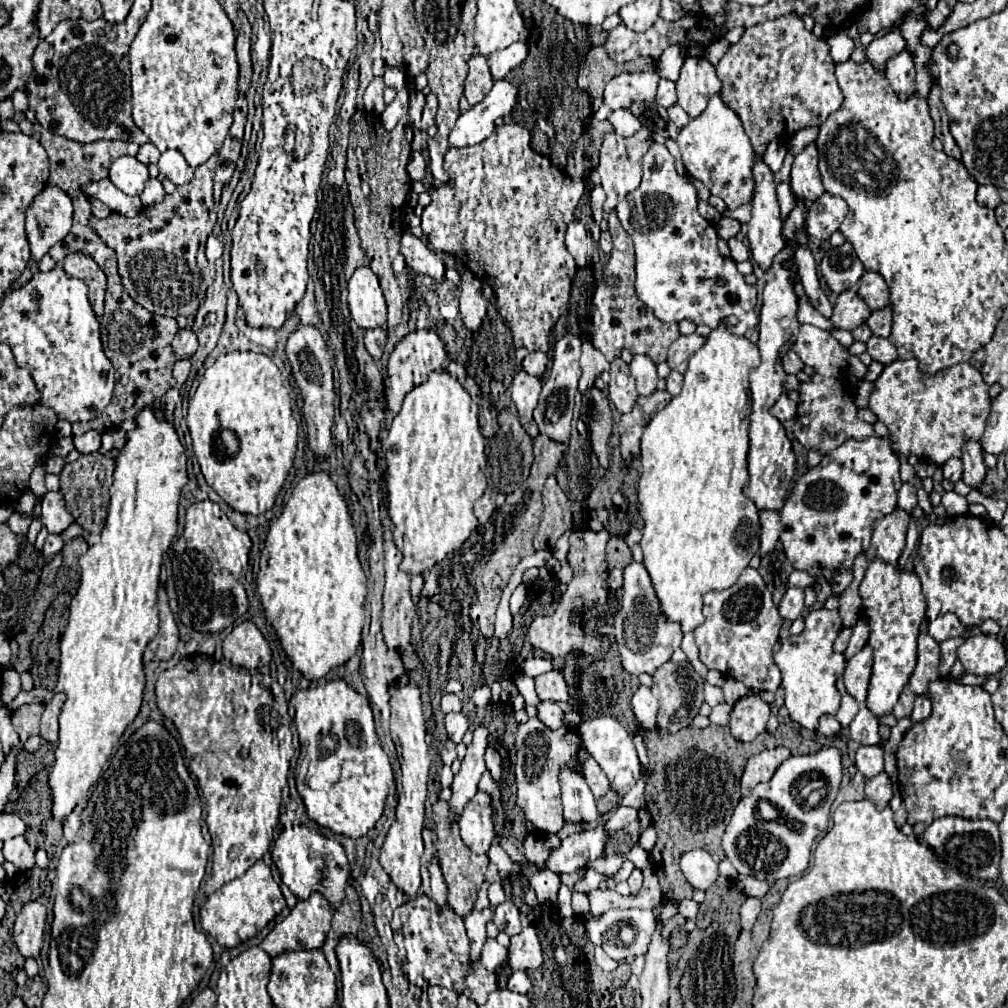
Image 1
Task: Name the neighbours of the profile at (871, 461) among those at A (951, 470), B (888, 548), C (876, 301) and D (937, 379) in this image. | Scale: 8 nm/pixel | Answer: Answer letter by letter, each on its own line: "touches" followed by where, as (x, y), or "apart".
A: apart
B: touches (873, 527)
C: apart
D: touches (892, 444)

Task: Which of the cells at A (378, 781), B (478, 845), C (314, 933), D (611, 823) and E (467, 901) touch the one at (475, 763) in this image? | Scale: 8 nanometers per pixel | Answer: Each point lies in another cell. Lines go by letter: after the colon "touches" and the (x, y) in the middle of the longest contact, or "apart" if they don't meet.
A: apart
B: touches (464, 805)
C: apart
D: apart
E: touches (451, 812)

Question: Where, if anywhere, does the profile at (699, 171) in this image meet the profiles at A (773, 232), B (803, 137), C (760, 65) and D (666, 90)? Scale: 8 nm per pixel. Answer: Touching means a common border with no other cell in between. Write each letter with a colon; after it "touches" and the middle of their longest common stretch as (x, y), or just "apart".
A: touches (752, 177)
B: apart
C: touches (740, 121)
D: apart

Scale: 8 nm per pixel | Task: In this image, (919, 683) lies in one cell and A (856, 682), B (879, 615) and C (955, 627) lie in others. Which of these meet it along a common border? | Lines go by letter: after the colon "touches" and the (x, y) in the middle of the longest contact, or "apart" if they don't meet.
A: apart
B: touches (916, 655)
C: touches (931, 635)

